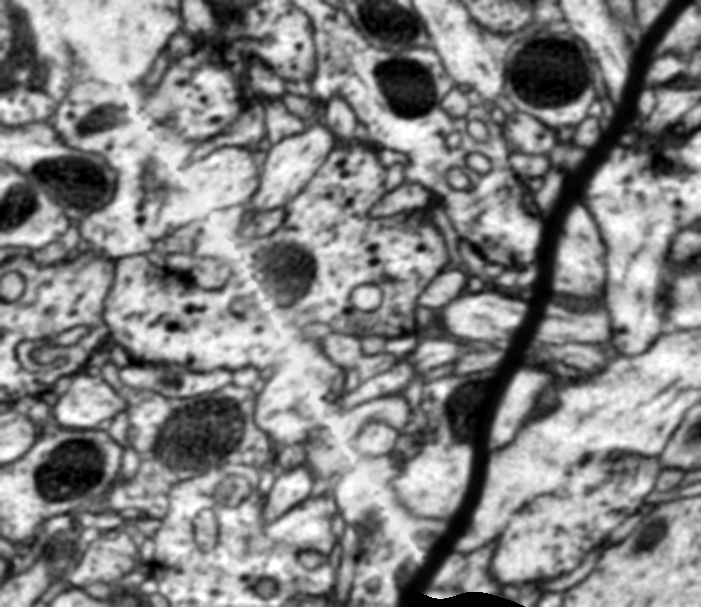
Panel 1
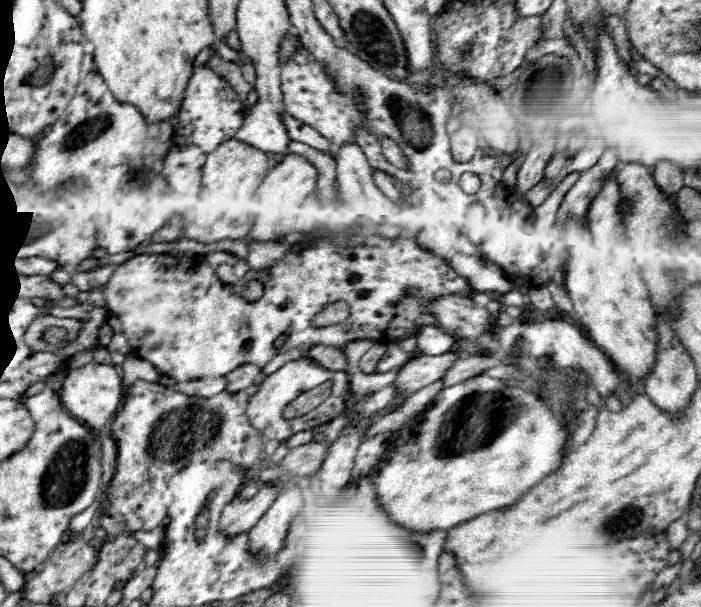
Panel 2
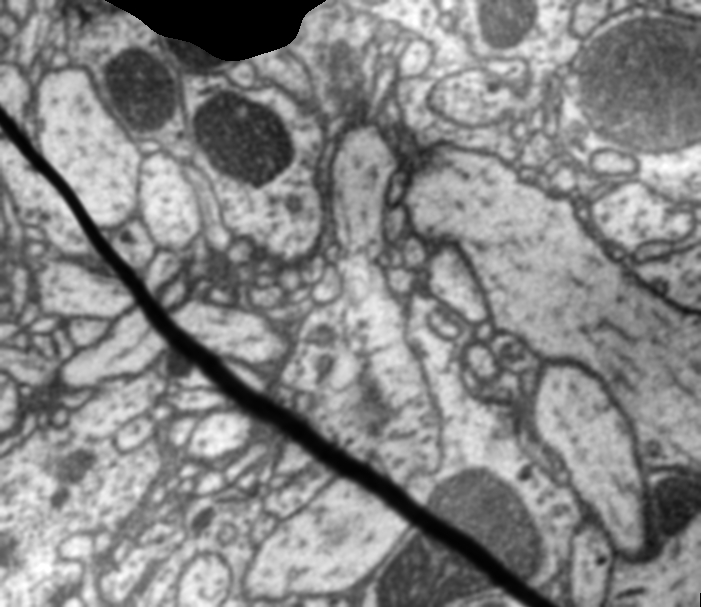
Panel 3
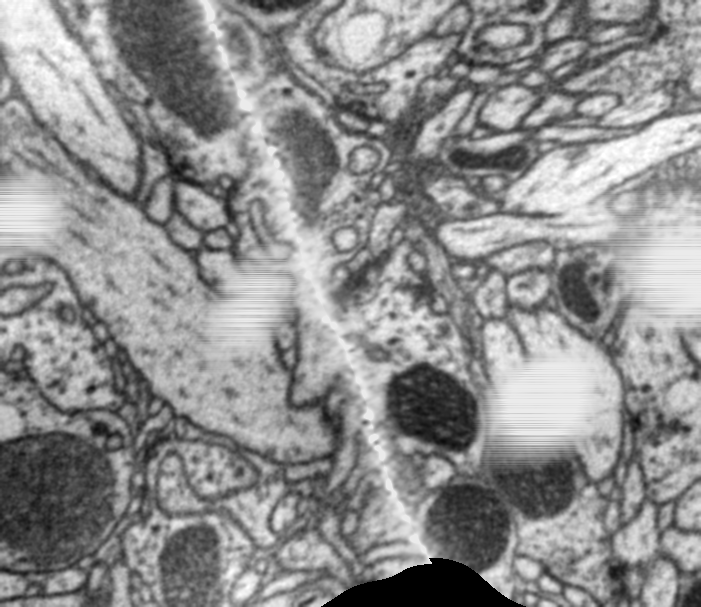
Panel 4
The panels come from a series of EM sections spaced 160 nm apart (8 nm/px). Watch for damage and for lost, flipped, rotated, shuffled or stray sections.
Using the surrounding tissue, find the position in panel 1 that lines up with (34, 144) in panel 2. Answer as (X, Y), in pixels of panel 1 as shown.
(25, 145)

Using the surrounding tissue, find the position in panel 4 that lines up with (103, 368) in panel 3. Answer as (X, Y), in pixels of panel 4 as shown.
(604, 162)

